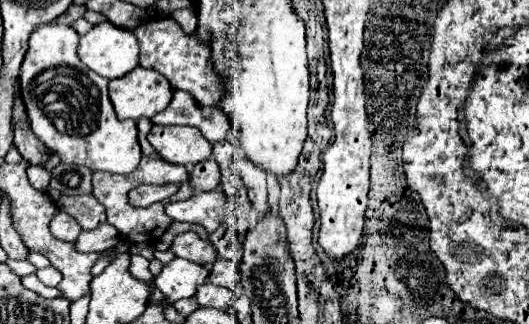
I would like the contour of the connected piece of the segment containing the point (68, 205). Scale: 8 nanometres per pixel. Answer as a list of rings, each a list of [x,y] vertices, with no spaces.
[[[62,195],[58,201],[58,209],[72,215],[82,229],[96,229],[106,221],[104,205],[96,201],[94,195]]]

